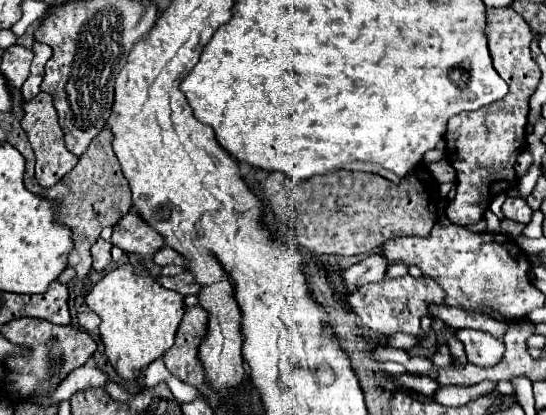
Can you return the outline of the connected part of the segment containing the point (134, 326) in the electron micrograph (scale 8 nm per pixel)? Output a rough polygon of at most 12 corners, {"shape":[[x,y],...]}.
{"shape":[[177,265],[113,269],[85,297],[123,379],[173,345]]}

